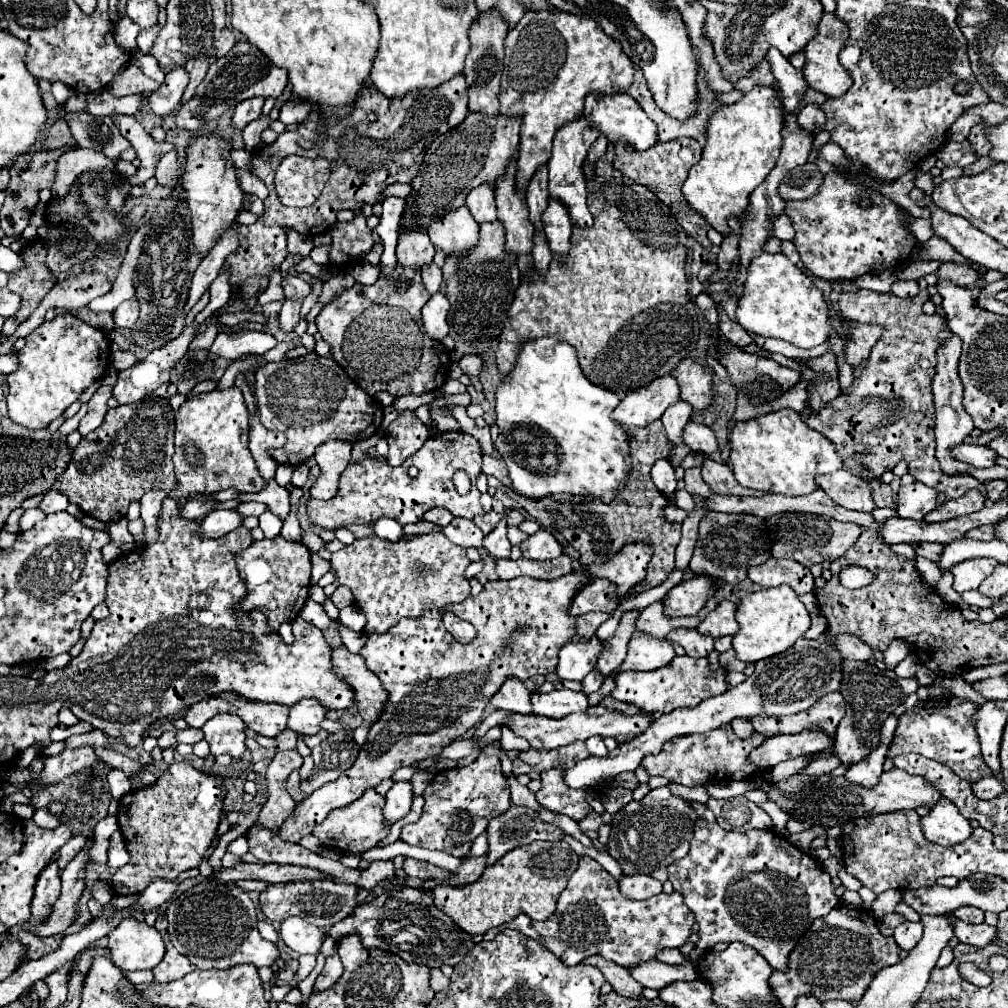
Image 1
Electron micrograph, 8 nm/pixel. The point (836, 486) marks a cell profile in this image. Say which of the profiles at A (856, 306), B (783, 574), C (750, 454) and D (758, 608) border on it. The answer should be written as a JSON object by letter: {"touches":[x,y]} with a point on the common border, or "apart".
{"A":{"touches":[854,474]},"B":"apart","C":{"touches":[825,474]},"D":"apart"}

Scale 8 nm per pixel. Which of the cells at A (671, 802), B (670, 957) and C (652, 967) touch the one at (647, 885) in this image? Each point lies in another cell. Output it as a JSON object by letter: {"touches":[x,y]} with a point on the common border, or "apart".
{"A":{"touches":[637,874]},"B":"apart","C":"apart"}

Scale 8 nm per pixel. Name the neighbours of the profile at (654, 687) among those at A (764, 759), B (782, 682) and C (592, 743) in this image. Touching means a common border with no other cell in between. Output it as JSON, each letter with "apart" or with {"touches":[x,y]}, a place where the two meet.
{"A":"apart","B":{"touches":[696,704]},"C":"apart"}

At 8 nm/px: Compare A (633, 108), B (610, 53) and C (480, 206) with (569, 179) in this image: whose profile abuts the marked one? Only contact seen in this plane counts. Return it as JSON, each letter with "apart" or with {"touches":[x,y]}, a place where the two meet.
{"A":{"touches":[592,124]},"B":{"touches":[556,132]},"C":"apart"}

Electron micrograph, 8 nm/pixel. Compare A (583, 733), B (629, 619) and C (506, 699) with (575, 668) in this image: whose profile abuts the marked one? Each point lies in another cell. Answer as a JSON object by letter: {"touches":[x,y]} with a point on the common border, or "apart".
{"A":"apart","B":{"touches":[600,653]},"C":"apart"}

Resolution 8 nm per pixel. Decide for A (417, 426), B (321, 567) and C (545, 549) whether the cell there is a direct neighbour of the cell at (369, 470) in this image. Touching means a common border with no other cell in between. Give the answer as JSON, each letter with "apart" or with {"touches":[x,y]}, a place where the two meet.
{"A":{"touches":[408,458]},"B":"apart","C":"apart"}

